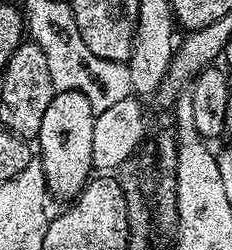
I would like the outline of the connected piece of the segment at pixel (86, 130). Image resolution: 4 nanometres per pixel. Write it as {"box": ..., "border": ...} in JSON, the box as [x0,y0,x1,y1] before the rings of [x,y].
{"box":[38,92,96,202],"border":[[[57,92],[53,96],[46,114],[42,117],[42,130],[38,137],[38,159],[42,162],[48,191],[53,197],[61,196],[64,202],[71,201],[88,185],[94,172],[92,155],[95,121],[96,113],[92,111],[86,94]]]}

